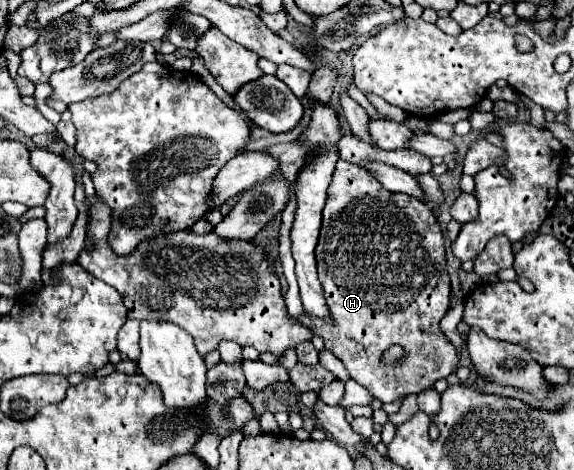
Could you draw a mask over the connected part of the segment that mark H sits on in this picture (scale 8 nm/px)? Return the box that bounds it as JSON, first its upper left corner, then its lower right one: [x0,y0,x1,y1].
[295,161,459,403]

